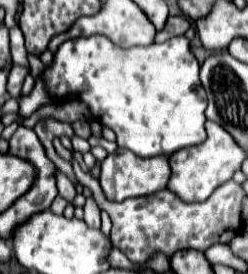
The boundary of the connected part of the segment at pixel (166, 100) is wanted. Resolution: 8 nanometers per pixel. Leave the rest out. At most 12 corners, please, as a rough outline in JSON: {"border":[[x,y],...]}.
{"border":[[186,36],[74,38],[20,98],[78,98],[136,156],[204,142]]}

